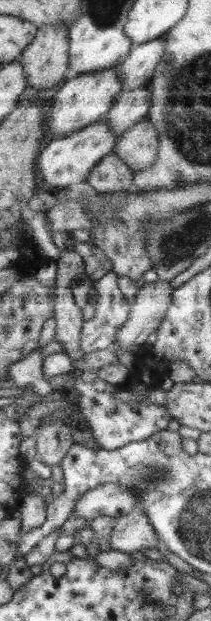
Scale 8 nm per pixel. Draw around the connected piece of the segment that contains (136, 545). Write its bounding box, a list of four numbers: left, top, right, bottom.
[109,507,160,553]

